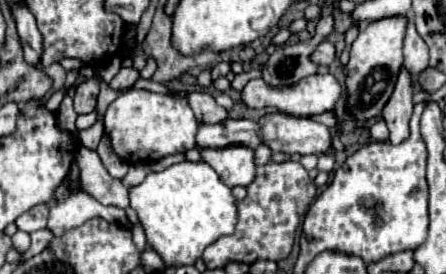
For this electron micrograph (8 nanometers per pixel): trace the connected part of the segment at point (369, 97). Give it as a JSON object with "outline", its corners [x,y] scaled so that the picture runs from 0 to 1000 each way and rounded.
{"outline":[[[874,58],[825,80],[807,102],[803,139],[785,175],[785,226],[771,241],[776,314],[780,314],[780,401],[803,438],[834,438],[852,423],[857,394],[874,365],[883,299],[901,248],[901,153],[915,95],[910,58]]]}

